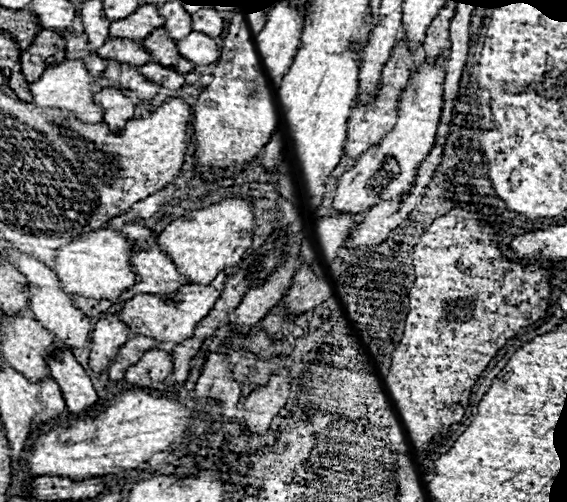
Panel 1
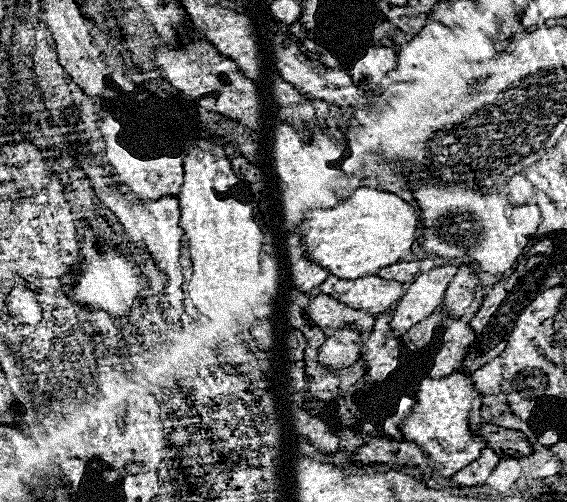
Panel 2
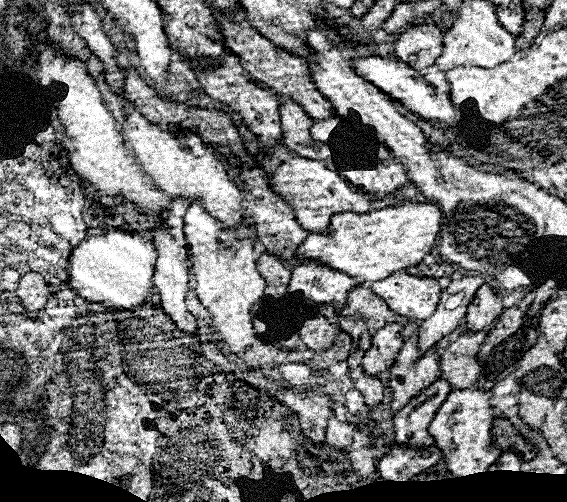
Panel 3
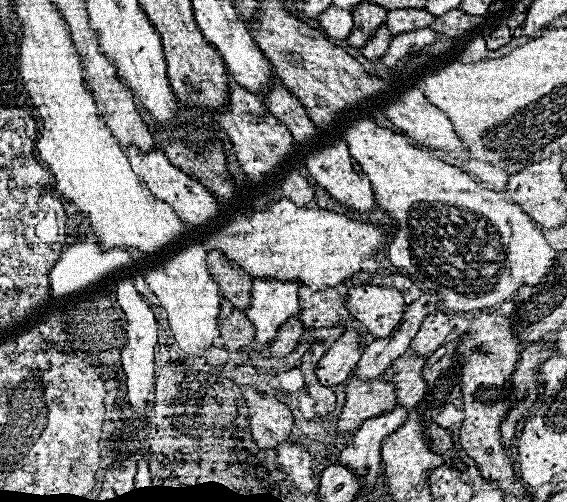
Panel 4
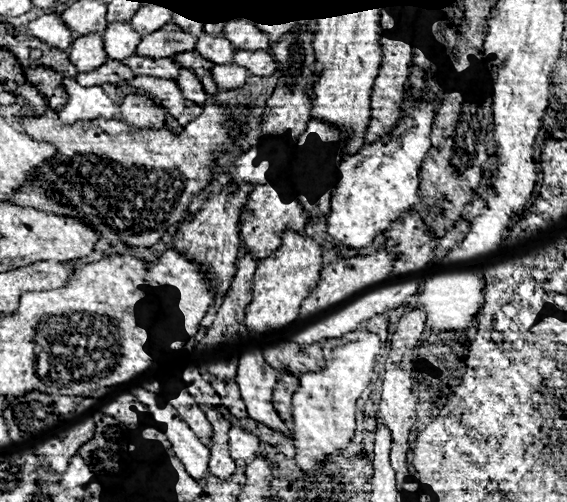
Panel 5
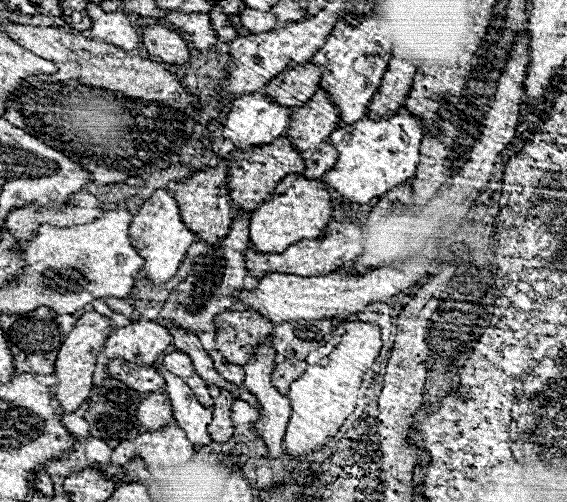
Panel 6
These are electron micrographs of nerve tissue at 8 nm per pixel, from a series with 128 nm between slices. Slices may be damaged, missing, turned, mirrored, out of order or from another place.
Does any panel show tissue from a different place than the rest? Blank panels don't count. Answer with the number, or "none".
none

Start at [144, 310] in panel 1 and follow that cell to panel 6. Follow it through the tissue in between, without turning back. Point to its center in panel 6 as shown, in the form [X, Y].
[140, 343]

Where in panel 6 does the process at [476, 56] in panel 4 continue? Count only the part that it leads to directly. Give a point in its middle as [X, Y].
[112, 28]

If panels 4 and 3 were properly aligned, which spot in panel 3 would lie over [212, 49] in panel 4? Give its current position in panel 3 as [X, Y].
[218, 41]

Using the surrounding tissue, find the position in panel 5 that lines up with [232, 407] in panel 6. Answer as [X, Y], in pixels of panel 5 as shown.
[234, 442]

